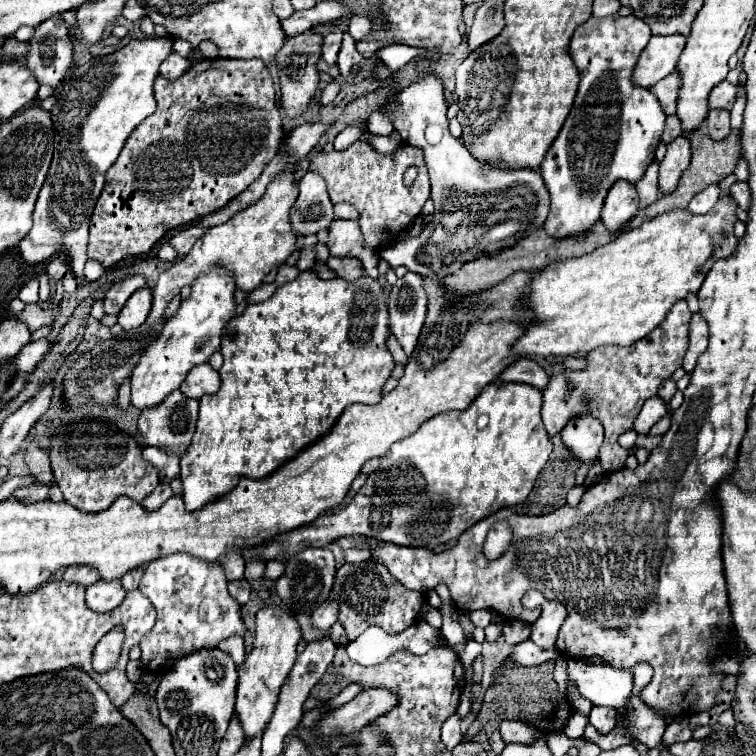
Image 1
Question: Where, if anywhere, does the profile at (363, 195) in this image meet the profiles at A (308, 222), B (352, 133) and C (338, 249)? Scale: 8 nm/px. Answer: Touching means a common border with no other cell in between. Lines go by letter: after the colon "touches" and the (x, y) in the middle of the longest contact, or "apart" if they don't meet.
A: touches (325, 184)
B: touches (345, 148)
C: touches (363, 239)

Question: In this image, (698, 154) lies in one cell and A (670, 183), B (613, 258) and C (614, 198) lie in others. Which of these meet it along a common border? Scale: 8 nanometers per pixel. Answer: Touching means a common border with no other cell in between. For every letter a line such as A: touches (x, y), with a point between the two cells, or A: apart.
A: touches (684, 169)
B: touches (653, 217)
C: touches (629, 220)

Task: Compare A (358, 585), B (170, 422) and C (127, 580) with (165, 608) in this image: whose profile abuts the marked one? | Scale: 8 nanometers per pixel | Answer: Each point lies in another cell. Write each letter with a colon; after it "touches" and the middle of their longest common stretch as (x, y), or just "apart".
A: apart
B: apart
C: touches (141, 578)

